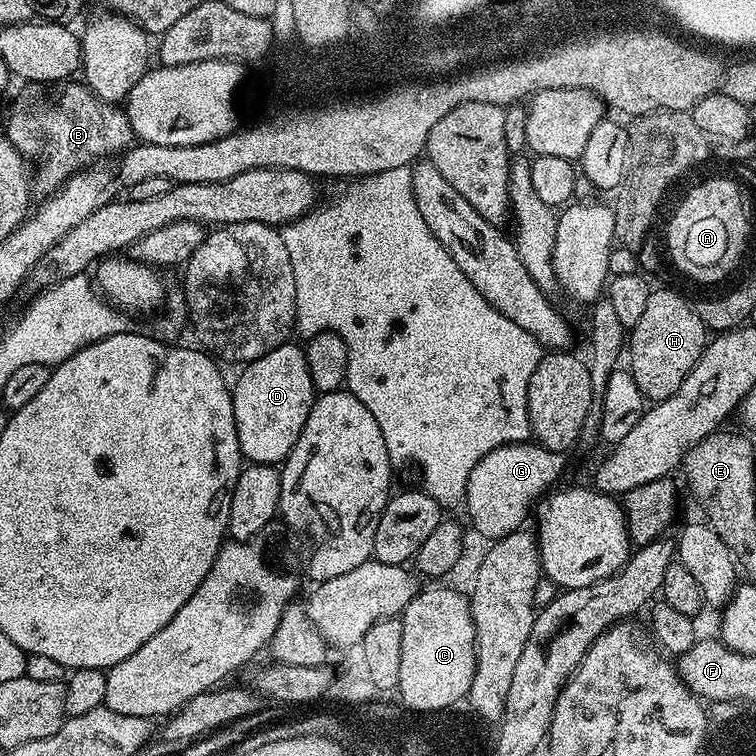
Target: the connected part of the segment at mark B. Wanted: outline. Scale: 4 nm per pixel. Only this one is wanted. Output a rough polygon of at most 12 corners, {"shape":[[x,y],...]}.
{"shape":[[83,82],[18,101],[8,141],[40,198],[134,140]]}

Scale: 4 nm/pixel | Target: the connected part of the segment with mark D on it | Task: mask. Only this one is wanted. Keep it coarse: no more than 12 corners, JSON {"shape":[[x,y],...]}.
{"shape":[[304,349],[243,365],[231,390],[241,457],[279,465],[318,395]]}

